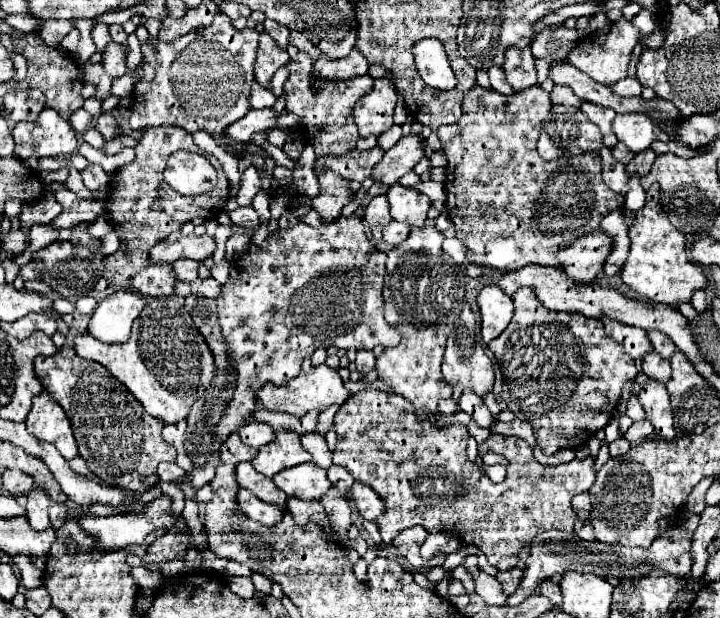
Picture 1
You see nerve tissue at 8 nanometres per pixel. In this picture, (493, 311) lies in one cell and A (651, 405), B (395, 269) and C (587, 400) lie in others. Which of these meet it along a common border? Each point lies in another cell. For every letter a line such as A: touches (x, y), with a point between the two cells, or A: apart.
A: apart
B: touches (487, 286)
C: touches (508, 323)

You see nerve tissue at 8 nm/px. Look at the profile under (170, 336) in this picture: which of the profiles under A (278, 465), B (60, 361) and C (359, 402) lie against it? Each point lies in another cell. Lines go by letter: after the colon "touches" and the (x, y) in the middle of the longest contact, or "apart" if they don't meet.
A: apart
B: touches (121, 383)
C: apart

